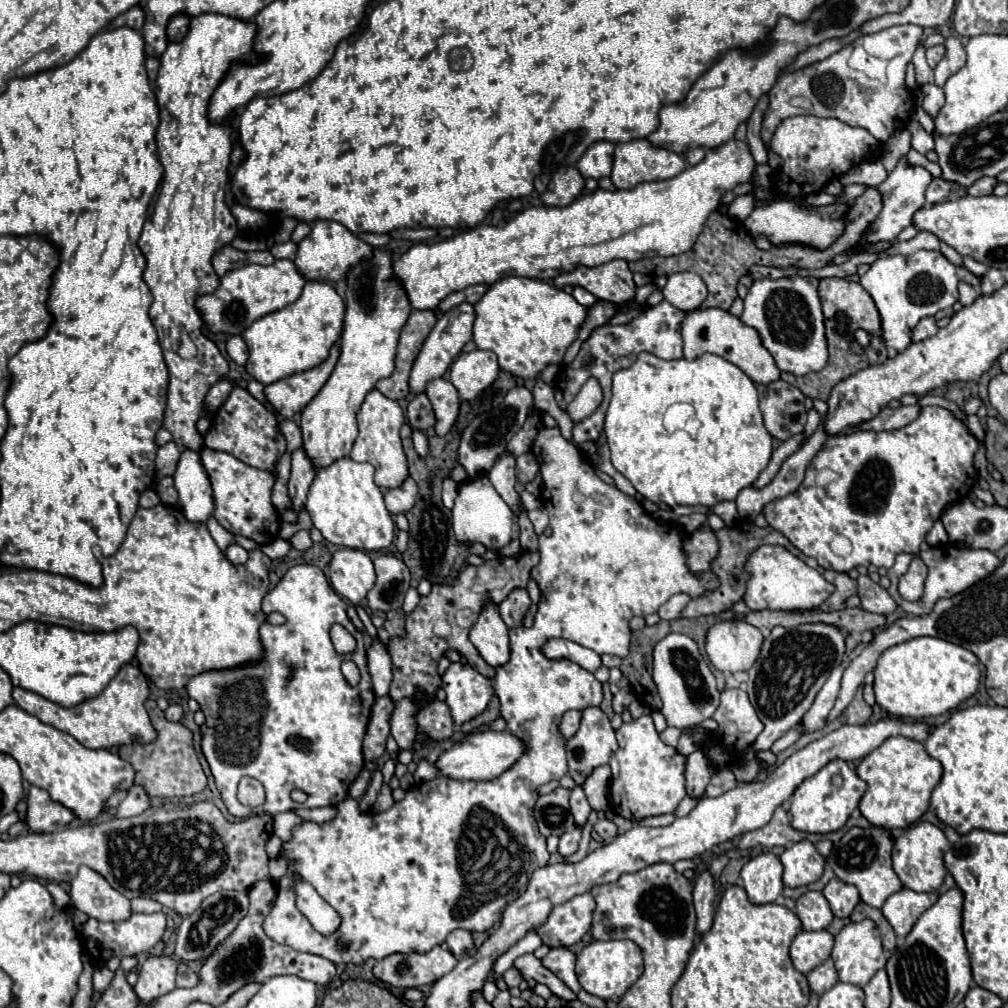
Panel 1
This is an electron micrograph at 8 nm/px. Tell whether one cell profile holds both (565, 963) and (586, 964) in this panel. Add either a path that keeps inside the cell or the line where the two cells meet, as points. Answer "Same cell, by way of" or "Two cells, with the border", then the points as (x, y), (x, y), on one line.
Two cells, with the border (576, 956), (575, 974), (577, 975), (577, 980), (579, 981), (579, 984), (581, 985), (582, 989)

